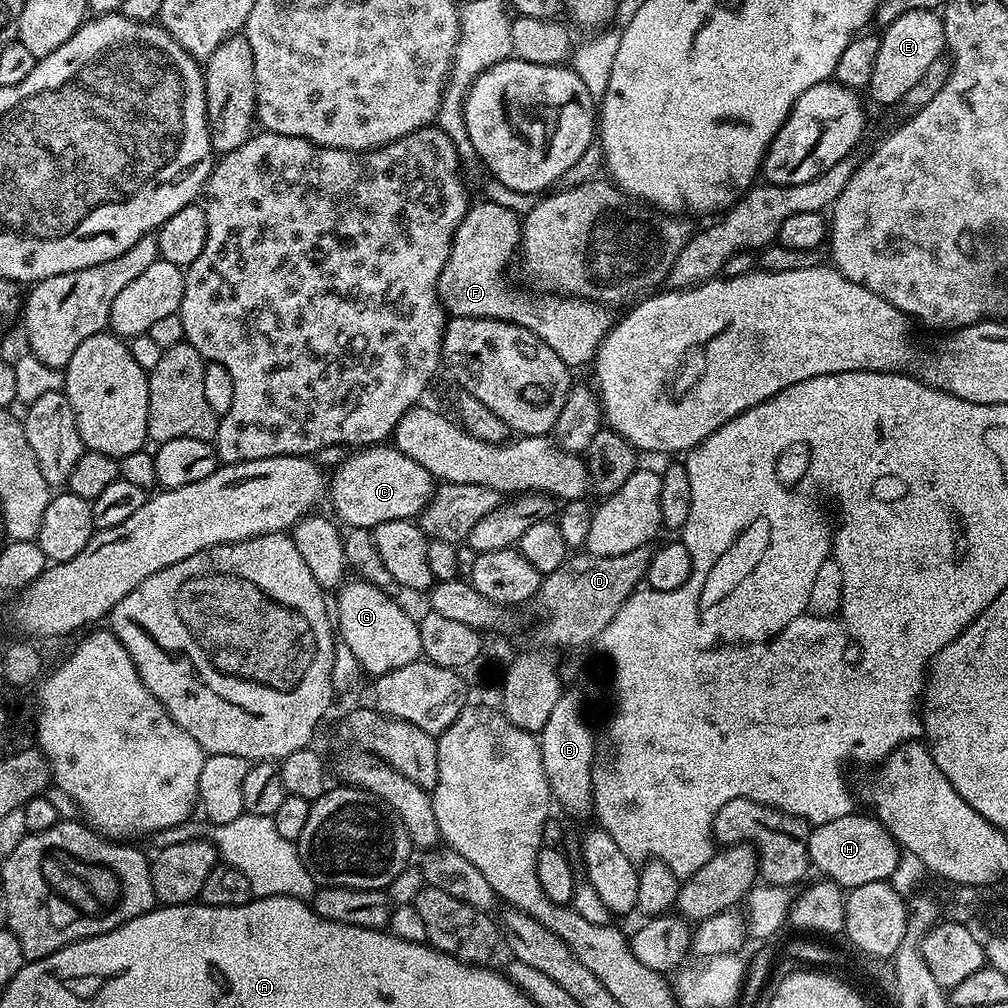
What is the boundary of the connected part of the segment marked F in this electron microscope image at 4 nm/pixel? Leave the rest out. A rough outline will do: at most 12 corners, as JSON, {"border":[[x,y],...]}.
{"border":[[469,207],[436,292],[451,316],[510,321],[569,369],[595,359],[613,309],[504,287],[519,215]]}

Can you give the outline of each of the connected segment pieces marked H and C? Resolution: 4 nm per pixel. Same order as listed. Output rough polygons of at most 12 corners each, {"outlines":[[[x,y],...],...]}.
{"outlines":[[[876,816],[815,825],[808,859],[851,890],[891,881],[902,850]],[[388,442],[330,476],[334,516],[371,530],[419,517],[426,469]]]}

